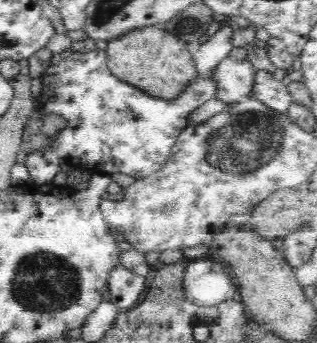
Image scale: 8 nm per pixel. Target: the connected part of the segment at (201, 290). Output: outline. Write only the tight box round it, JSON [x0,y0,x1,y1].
[184,256,236,306]

